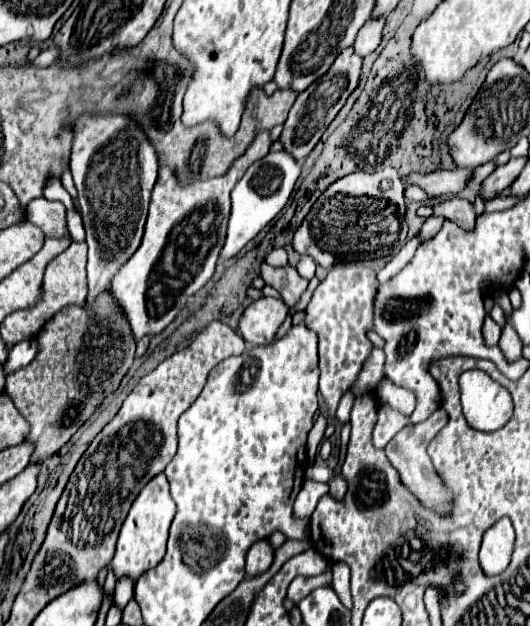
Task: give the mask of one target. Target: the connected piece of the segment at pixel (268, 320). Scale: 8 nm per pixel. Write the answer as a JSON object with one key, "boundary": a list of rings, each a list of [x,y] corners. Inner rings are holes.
{"boundary":[[[261,298],[247,306],[239,320],[241,338],[253,346],[269,346],[287,316],[287,304],[275,298]]]}

